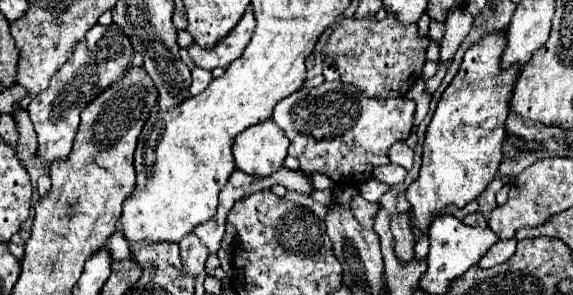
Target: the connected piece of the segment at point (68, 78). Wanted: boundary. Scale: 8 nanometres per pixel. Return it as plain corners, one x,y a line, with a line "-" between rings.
97,23
87,31
85,39
75,45
69,61
51,77
51,85
43,93
33,97
33,101
29,103
27,113
35,125
39,159
51,165
53,161
61,161
71,153
73,137
79,125
79,113
95,97
99,97
105,89
109,89
113,81
121,81
121,77
125,77
125,73
133,65
133,55
135,49
131,47
129,37
121,33
119,25
111,23
103,27

